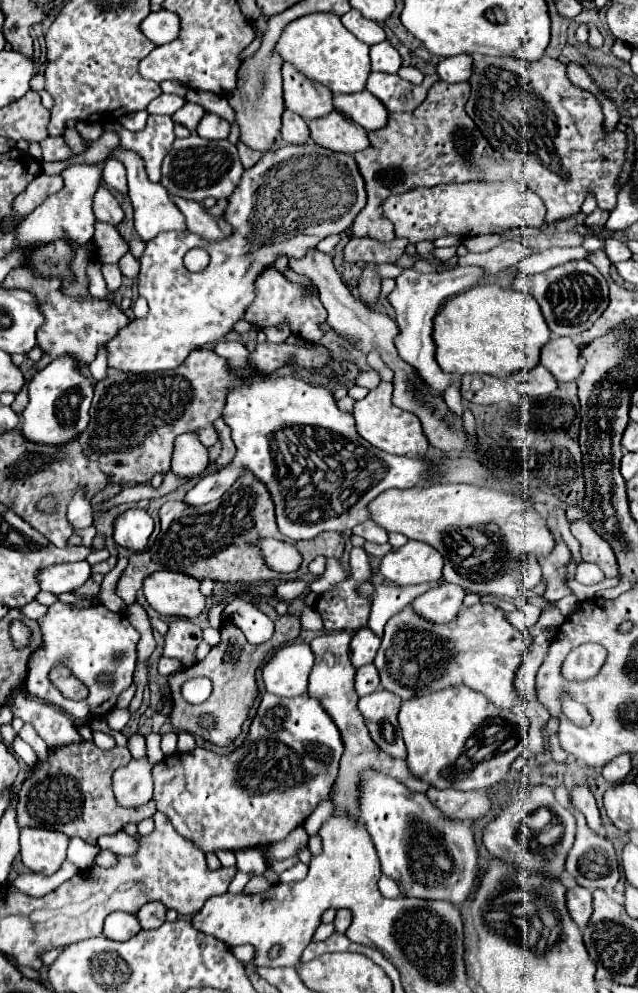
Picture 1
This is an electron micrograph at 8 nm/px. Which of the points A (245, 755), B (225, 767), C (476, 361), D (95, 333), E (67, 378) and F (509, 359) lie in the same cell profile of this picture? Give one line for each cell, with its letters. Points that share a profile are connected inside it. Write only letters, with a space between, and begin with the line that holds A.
A B
C F
D
E

